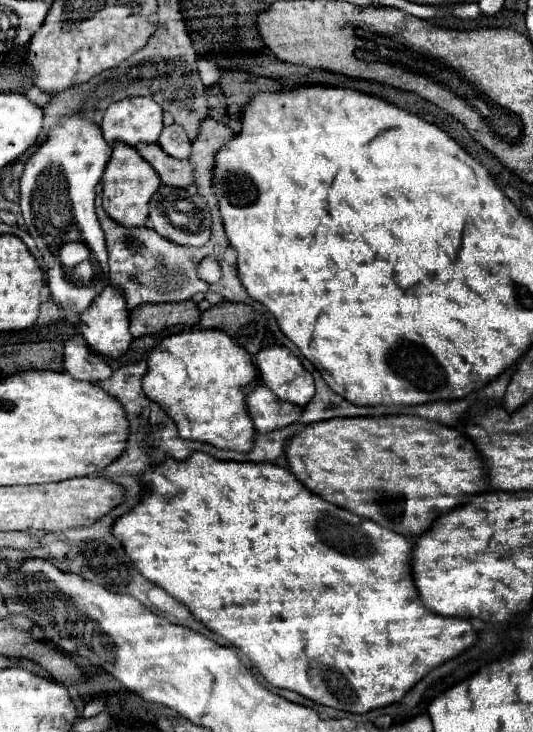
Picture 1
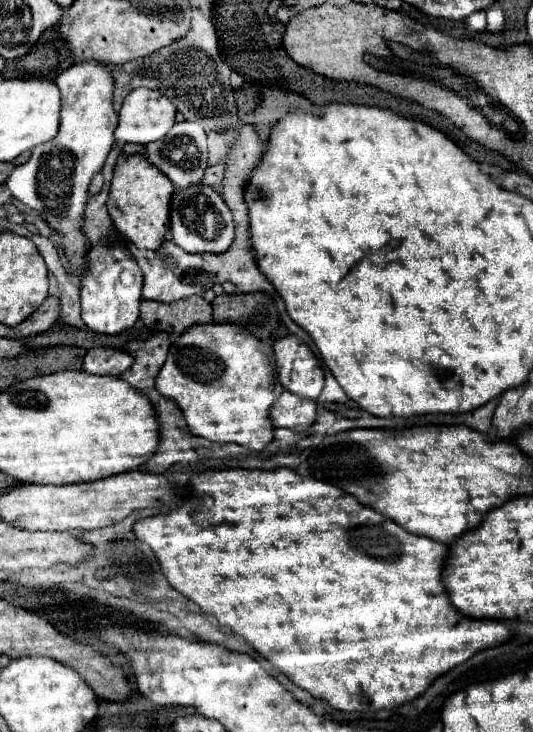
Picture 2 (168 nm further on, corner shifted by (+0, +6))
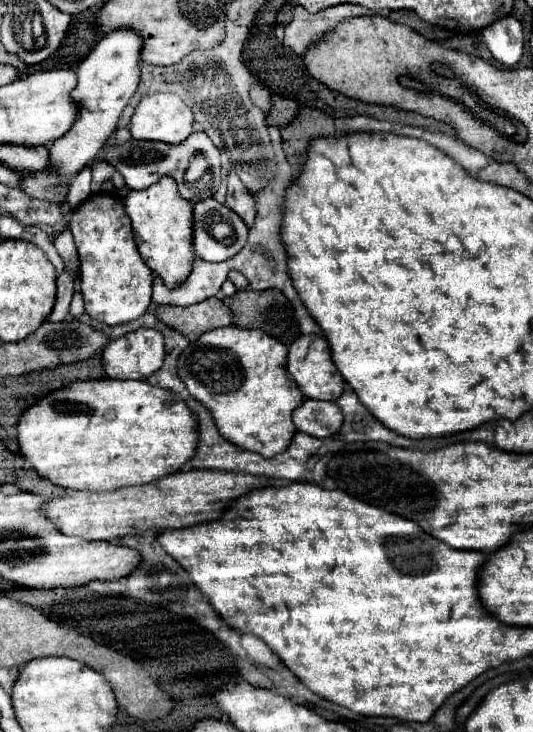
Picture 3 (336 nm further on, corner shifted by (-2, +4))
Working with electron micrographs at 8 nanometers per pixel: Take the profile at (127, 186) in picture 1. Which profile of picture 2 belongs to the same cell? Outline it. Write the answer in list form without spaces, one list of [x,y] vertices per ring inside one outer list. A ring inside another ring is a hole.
[[[120,153],[106,203],[108,215],[118,233],[134,243],[138,249],[158,249],[168,229],[168,209],[172,193],[172,181],[168,181],[168,177],[164,177],[164,173],[160,173],[150,161],[144,161],[144,157],[140,155]]]

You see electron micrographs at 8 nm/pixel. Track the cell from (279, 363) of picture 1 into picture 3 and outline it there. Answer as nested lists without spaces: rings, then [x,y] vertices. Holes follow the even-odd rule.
[[[302,335],[292,343],[288,353],[288,373],[292,375],[292,379],[298,383],[298,387],[308,399],[336,401],[346,389],[346,381],[332,361],[330,345],[324,335]]]

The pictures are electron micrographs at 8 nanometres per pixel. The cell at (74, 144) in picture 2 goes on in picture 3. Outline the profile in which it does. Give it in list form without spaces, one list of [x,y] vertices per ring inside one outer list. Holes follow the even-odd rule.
[[[114,29],[106,33],[88,53],[88,57],[78,65],[78,85],[72,91],[72,97],[80,107],[78,121],[62,139],[58,139],[50,147],[52,173],[56,173],[60,179],[70,181],[72,177],[76,177],[82,167],[94,161],[110,135],[116,131],[118,119],[140,81],[140,49],[142,37],[138,37],[134,29]]]

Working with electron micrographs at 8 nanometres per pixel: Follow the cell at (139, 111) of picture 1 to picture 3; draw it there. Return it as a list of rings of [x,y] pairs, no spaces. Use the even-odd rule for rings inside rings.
[[[174,93],[146,95],[132,117],[130,133],[134,139],[154,139],[178,145],[192,133],[194,113]]]

